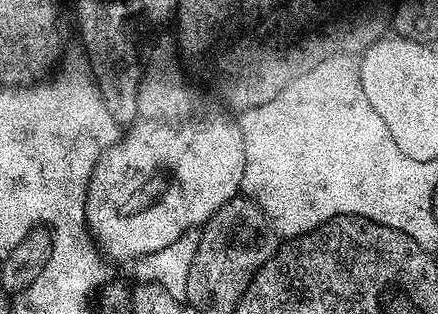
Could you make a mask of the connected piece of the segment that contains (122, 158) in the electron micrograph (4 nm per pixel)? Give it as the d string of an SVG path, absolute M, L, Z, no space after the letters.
M170 41L160 42L152 50L152 55L146 58L142 66L140 75L140 87L138 88L138 98L134 102L134 117L132 125L123 131L121 137L117 138L116 143L94 164L94 172L90 176L90 184L86 192L86 220L88 221L88 232L92 237L93 243L98 247L101 254L107 256L113 263L128 262L144 258L147 254L158 252L166 248L166 244L174 244L178 236L191 234L197 228L203 227L222 204L226 204L232 198L237 197L242 190L242 176L246 168L246 144L242 140L242 128L239 121L219 101L211 102L208 98L203 98L194 87L188 83L188 78L184 75L184 70L180 67L182 58L177 51L177 47Z

